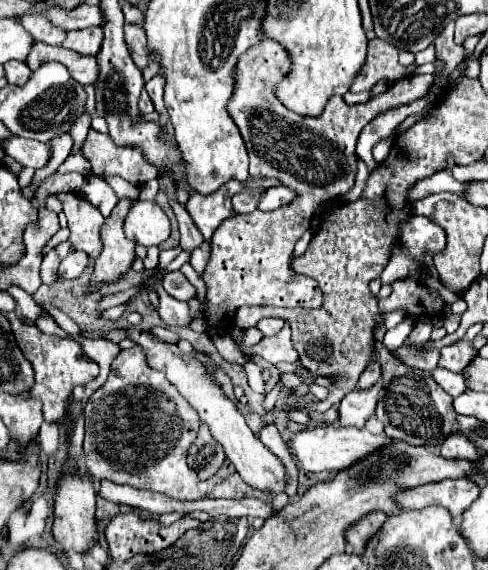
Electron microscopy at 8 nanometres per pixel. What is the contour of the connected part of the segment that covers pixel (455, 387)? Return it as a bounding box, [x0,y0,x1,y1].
[432,369,466,397]

